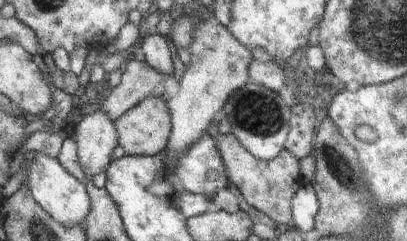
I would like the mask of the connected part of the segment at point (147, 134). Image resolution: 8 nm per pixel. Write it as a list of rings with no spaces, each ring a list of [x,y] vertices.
[[[161,97],[142,99],[114,123],[118,145],[127,155],[152,157],[165,149],[170,138],[170,111]]]

